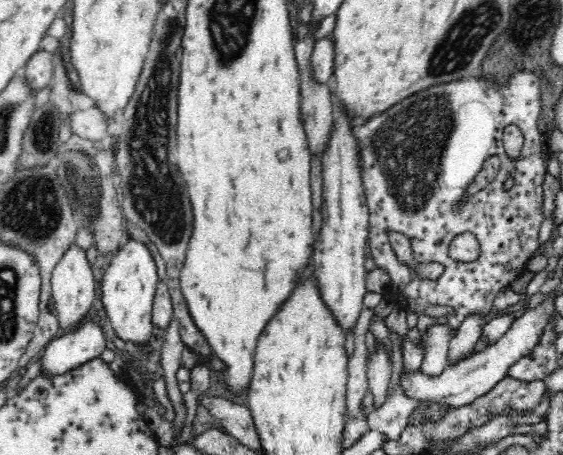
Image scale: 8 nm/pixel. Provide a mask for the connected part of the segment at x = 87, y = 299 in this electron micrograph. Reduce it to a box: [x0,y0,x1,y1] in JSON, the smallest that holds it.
[52,241,95,329]

